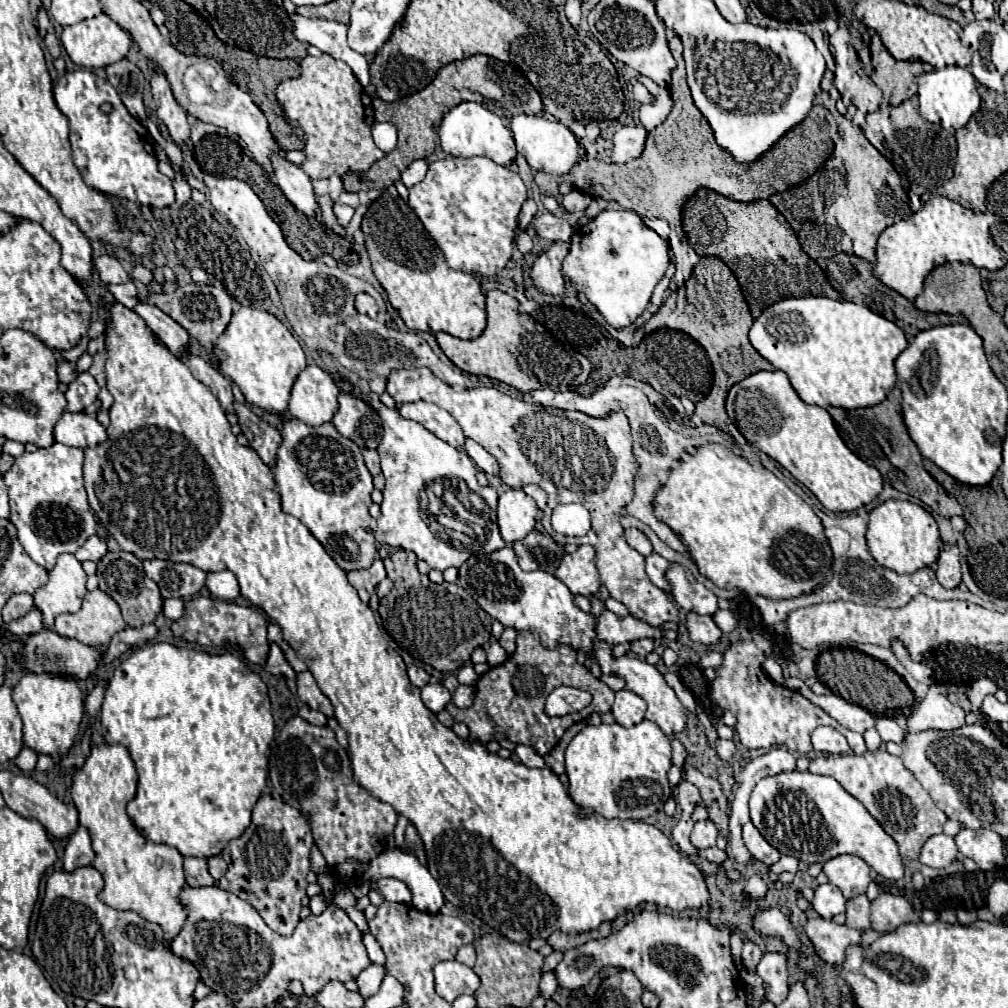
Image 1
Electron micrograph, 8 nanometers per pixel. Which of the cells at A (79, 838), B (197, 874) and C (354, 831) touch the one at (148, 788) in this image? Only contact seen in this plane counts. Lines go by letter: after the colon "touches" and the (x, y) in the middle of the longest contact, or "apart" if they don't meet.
A: apart
B: touches (196, 856)
C: touches (268, 761)

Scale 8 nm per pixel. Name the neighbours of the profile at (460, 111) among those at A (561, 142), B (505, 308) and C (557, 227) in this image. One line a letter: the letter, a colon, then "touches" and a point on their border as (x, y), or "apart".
A: touches (512, 136)
B: apart
C: apart

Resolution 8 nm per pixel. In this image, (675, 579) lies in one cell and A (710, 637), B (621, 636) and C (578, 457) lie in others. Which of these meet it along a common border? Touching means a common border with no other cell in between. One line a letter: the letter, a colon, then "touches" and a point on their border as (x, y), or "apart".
A: touches (699, 614)
B: apart
C: touches (672, 599)

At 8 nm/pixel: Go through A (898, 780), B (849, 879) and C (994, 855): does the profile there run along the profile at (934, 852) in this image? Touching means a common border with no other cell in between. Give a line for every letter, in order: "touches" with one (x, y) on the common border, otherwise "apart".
A: touches (925, 842)
B: apart
C: touches (956, 846)

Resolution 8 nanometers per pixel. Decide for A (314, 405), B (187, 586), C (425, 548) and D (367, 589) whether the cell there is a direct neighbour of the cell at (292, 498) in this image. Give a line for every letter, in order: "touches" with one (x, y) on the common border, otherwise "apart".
A: touches (308, 424)
B: apart
C: touches (374, 533)
D: touches (361, 569)

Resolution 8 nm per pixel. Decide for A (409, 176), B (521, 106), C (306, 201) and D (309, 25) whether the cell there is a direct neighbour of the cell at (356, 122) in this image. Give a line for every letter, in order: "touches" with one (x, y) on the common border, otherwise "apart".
A: apart
B: touches (367, 169)
C: touches (305, 173)
D: touches (348, 65)

